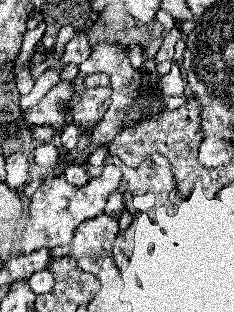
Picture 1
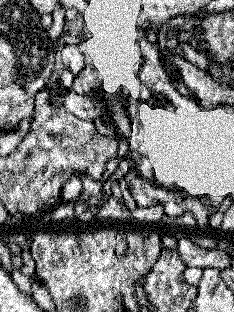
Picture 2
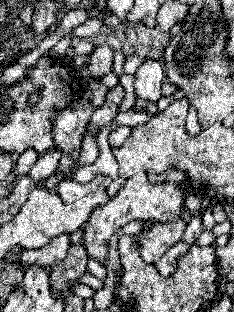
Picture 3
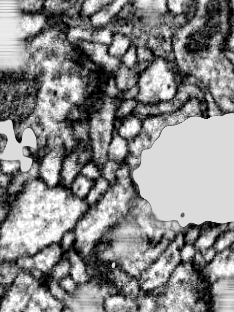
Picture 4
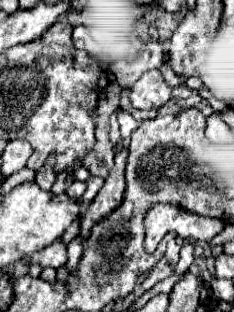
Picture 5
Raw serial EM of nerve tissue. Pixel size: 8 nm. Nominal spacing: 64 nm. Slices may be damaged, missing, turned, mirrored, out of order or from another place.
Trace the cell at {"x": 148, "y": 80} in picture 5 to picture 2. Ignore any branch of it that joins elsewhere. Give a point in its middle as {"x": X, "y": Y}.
{"x": 73, "y": 62}

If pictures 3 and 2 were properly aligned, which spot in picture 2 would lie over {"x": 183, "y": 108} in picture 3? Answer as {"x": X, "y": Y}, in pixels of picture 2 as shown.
{"x": 40, "y": 98}

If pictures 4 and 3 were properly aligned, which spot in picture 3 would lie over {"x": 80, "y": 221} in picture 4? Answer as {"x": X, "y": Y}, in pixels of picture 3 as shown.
{"x": 92, "y": 211}

